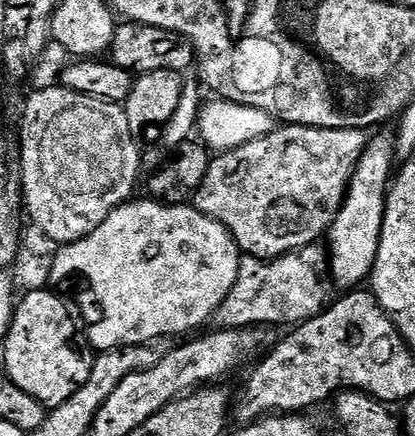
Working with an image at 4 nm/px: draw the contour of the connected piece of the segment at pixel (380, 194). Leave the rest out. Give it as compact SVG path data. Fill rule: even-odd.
M389 135L378 136L375 140L373 137L362 152L360 162L350 179L342 208L336 214L328 233L330 272L342 284L361 285L374 270L386 213L386 194L395 168L393 139Z

